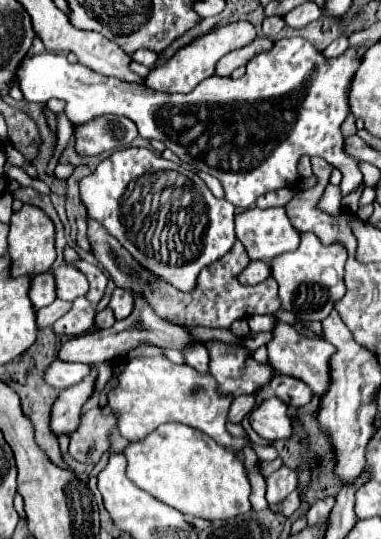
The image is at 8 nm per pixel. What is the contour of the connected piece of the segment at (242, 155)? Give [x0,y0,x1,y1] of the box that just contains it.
[17,38,363,208]

